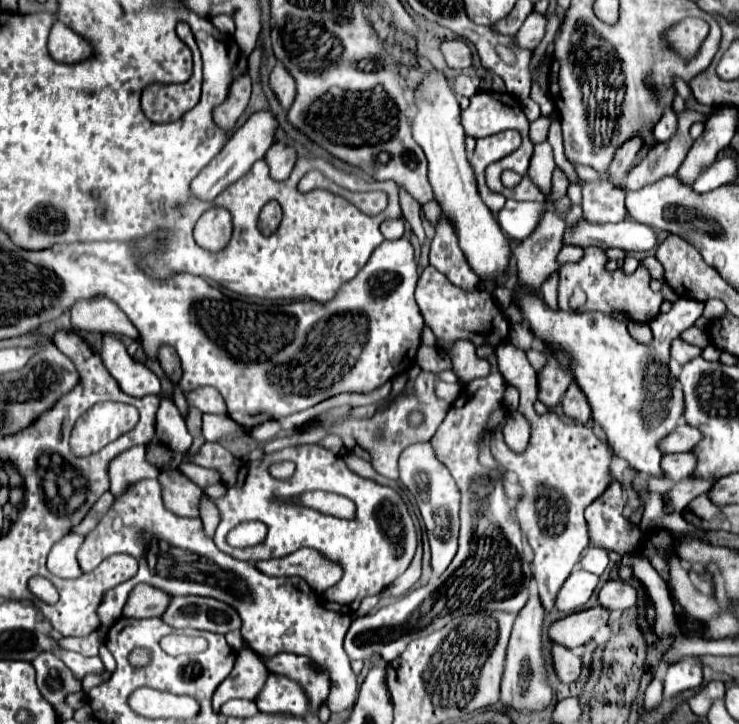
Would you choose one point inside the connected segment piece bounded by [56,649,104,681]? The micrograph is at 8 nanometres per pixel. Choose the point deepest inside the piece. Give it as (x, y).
(81, 666)

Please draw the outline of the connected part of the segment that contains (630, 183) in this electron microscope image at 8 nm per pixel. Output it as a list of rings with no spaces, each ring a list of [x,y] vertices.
[[[686,109],[680,117],[678,117],[678,135],[668,141],[668,143],[658,143],[656,147],[650,149],[650,153],[644,157],[642,163],[638,163],[626,179],[624,191],[636,191],[642,189],[644,185],[656,183],[662,177],[674,175],[678,171],[678,167],[682,165],[688,149],[692,147],[692,139],[688,135],[690,125],[696,122],[705,123],[706,120],[712,115],[712,110],[708,115]]]

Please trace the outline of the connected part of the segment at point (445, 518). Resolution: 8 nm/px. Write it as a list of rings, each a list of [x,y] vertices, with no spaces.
[[[416,443],[402,451],[400,455],[400,481],[408,487],[408,491],[414,495],[420,515],[426,525],[430,551],[432,551],[432,573],[440,575],[446,571],[450,561],[456,555],[458,549],[458,509],[460,509],[460,493],[458,487],[450,475],[450,471],[434,457],[434,449],[430,443]]]

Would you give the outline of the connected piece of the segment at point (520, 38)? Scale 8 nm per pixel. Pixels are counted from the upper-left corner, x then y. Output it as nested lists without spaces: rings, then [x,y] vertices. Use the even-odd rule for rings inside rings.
[[[532,11],[526,17],[524,25],[520,27],[520,33],[516,33],[516,43],[524,45],[524,49],[528,51],[534,51],[544,37],[546,31],[544,27],[546,27],[546,15],[538,15],[536,11]]]

